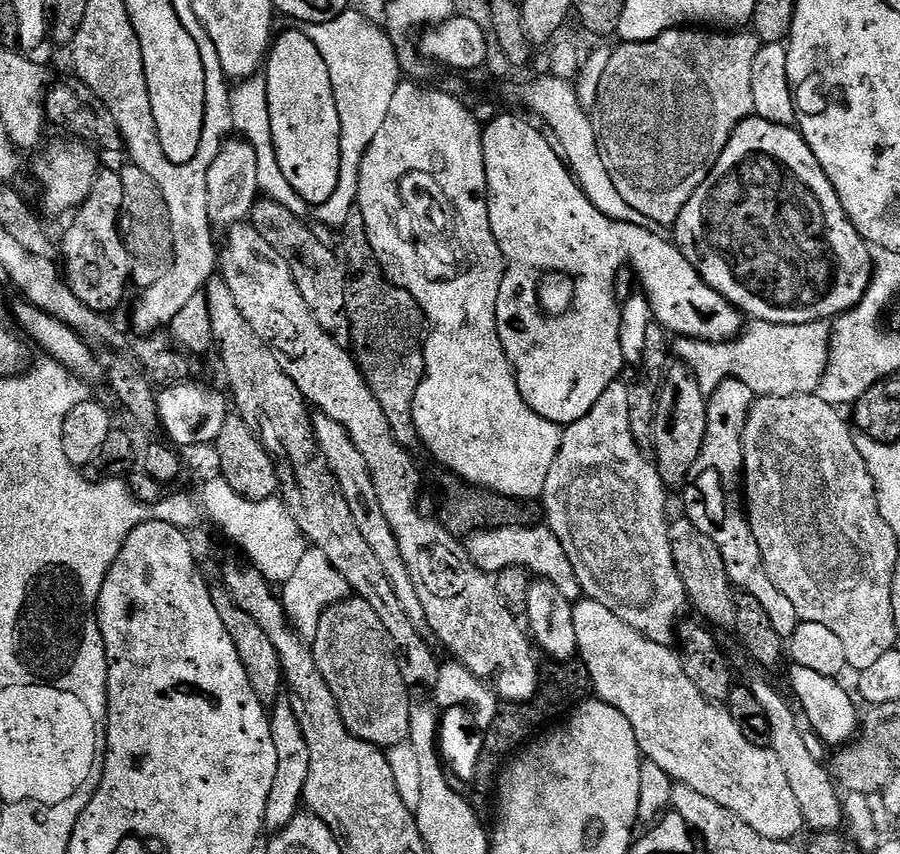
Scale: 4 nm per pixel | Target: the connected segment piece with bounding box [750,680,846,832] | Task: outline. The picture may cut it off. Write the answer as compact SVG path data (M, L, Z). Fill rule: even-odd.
M756 680L756 681L754 681L754 682L751 681L750 687L751 687L751 689L752 689L752 693L754 694L754 698L758 698L758 703L762 706L762 710L766 710L766 722L770 722L770 747L771 747L772 752L773 752L774 754L778 754L778 762L779 762L780 765L782 766L783 772L786 774L786 779L788 779L789 782L790 782L790 790L794 793L794 798L795 798L795 800L798 802L798 806L799 806L800 809L802 810L802 818L804 819L805 825L807 825L807 827L808 827L809 829L811 829L812 832L835 832L835 831L837 831L837 829L839 829L839 828L841 827L840 823L842 823L842 822L845 823L845 820L846 820L845 805L842 803L842 792L841 792L841 789L838 787L836 781L832 779L831 771L829 771L829 769L828 769L827 767L825 767L825 765L824 765L824 768L823 768L823 766L820 765L818 761L816 761L816 756L815 756L814 753L812 753L812 748L811 748L810 745L808 745L808 740L807 740L807 738L804 737L805 729L802 727L801 721L798 719L797 713L794 711L794 708L793 708L793 712L794 712L794 713L792 713L792 708L791 708L790 705L787 704L786 701L784 701L784 696L783 696L783 694L780 693L779 690L775 688L774 685L772 685L772 684L767 684L767 682L764 681L764 680Z

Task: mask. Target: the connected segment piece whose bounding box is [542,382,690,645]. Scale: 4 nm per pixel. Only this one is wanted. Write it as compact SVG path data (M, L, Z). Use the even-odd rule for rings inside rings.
M611 384L602 398L594 402L590 414L563 429L560 452L550 466L550 474L546 474L542 503L548 515L546 527L562 542L570 566L574 566L581 593L587 599L602 602L610 614L650 638L650 642L671 645L678 632L676 616L689 611L690 605L670 550L670 516L664 513L664 480L655 468L657 465L644 456L647 455L637 446L630 430L628 384Z

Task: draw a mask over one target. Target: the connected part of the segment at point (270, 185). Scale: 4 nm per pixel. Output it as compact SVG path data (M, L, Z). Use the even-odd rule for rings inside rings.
M257 74L251 76L249 80L239 81L230 91L230 114L232 115L233 129L250 146L254 146L254 154L258 156L258 186L261 193L267 199L278 202L278 206L284 206L295 216L303 217L304 211L309 211L310 205L302 199L286 182L286 174L276 161L276 151L272 141L272 131L270 130L270 102L268 101L268 78L267 75Z

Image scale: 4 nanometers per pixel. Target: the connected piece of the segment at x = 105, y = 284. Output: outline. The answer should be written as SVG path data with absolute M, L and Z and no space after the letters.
M101 167L94 178L94 184L90 186L90 194L81 202L79 208L75 209L72 221L68 224L68 229L64 232L64 241L59 241L58 252L62 257L64 255L64 264L62 260L62 272L66 277L70 290L90 310L112 314L112 311L119 306L124 298L124 291L128 288L128 280L132 276L132 263L128 260L126 246L120 237L120 211L122 210L122 178L119 171L114 167Z

